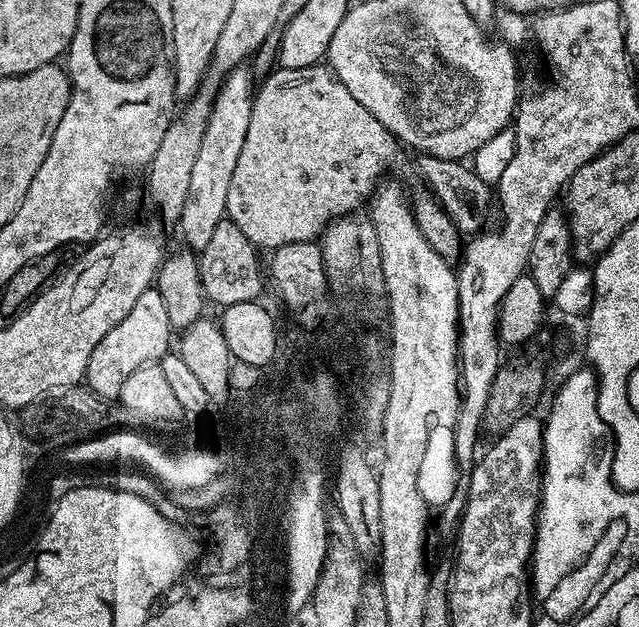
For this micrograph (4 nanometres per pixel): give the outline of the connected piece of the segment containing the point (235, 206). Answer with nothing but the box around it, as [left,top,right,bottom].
[226,62,400,250]

